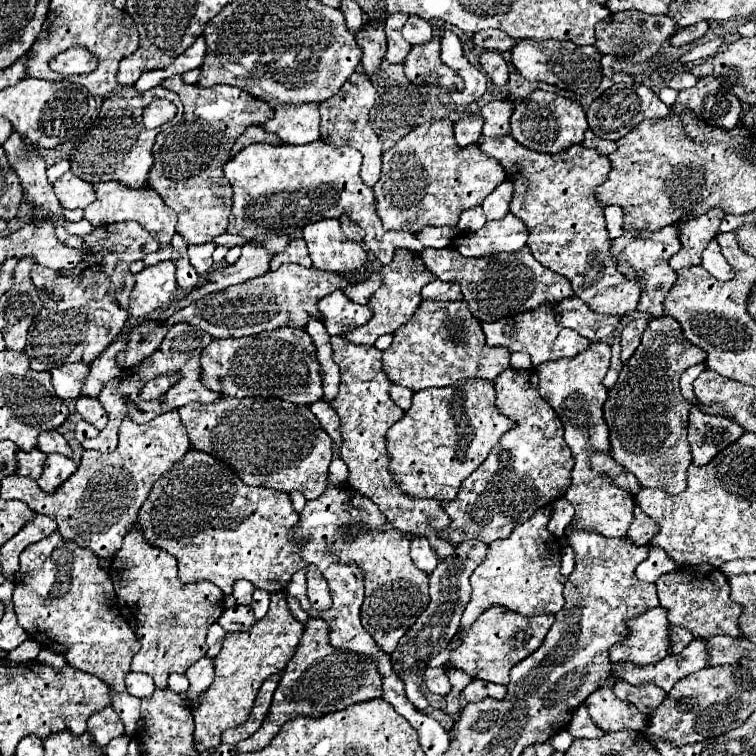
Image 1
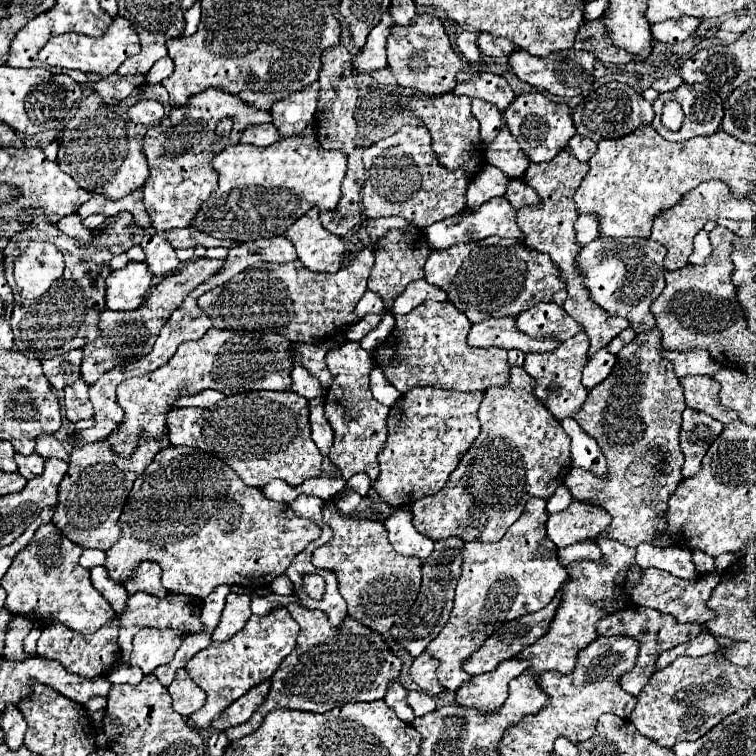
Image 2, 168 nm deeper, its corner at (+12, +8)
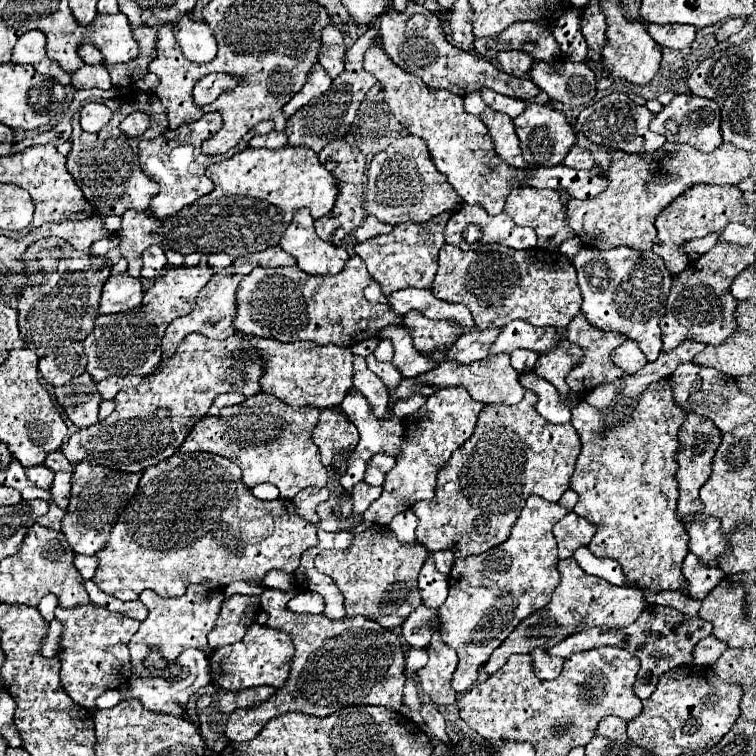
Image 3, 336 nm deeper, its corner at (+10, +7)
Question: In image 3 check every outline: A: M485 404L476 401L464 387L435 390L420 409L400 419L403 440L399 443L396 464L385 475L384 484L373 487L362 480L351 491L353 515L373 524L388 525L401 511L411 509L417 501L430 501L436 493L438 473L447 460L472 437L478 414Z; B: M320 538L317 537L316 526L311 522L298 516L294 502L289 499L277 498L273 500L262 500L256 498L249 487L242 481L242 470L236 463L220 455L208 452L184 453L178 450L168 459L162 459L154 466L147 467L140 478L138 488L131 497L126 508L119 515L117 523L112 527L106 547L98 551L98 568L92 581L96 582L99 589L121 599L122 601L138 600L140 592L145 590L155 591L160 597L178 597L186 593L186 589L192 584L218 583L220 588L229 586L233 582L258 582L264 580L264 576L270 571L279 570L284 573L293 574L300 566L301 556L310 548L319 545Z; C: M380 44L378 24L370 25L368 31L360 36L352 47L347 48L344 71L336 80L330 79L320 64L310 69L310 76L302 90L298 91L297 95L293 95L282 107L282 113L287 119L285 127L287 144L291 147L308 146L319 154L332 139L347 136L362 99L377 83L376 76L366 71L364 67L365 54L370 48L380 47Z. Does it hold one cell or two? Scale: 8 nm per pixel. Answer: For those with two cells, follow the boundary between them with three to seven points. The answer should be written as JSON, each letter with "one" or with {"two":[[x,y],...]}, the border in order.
{"A":{"two":[[381,487],[380,494],[360,517]]},"B":"one","C":{"two":[[332,79],[324,93],[307,102],[287,119]]}}

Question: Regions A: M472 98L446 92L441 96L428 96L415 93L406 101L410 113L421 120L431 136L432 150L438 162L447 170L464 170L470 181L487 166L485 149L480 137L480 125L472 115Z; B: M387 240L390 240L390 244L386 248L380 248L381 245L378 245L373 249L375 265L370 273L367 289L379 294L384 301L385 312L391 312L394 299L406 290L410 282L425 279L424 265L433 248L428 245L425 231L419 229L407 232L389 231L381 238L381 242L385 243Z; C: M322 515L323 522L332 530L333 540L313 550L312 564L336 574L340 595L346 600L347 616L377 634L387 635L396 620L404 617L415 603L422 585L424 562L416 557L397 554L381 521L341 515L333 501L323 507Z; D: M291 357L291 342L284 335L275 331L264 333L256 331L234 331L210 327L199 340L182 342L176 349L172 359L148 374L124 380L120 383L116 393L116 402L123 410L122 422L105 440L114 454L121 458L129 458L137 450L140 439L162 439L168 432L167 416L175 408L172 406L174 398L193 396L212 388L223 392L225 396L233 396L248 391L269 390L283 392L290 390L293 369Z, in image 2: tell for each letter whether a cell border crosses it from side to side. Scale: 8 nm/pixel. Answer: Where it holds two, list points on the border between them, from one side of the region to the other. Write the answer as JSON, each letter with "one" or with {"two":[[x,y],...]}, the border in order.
{"A":"one","B":"one","C":"one","D":"one"}

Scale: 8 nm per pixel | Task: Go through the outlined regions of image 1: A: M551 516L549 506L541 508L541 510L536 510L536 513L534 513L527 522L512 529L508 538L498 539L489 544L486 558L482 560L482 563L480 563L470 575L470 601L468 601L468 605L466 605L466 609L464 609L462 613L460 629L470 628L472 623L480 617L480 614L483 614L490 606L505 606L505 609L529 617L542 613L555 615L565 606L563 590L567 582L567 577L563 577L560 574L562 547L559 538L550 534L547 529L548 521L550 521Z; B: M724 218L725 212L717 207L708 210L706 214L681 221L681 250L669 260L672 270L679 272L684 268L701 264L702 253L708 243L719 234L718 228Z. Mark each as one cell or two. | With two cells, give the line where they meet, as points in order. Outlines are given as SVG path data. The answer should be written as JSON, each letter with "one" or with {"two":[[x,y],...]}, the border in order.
{"A":"one","B":"one"}

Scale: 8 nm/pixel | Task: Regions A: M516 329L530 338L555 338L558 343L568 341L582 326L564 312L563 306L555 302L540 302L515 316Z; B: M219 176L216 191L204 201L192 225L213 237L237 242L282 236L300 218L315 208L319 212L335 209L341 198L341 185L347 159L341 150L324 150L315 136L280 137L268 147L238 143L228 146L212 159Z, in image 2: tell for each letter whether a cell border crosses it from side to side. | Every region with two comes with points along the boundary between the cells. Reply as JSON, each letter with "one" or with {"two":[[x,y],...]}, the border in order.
{"A":"one","B":"one"}

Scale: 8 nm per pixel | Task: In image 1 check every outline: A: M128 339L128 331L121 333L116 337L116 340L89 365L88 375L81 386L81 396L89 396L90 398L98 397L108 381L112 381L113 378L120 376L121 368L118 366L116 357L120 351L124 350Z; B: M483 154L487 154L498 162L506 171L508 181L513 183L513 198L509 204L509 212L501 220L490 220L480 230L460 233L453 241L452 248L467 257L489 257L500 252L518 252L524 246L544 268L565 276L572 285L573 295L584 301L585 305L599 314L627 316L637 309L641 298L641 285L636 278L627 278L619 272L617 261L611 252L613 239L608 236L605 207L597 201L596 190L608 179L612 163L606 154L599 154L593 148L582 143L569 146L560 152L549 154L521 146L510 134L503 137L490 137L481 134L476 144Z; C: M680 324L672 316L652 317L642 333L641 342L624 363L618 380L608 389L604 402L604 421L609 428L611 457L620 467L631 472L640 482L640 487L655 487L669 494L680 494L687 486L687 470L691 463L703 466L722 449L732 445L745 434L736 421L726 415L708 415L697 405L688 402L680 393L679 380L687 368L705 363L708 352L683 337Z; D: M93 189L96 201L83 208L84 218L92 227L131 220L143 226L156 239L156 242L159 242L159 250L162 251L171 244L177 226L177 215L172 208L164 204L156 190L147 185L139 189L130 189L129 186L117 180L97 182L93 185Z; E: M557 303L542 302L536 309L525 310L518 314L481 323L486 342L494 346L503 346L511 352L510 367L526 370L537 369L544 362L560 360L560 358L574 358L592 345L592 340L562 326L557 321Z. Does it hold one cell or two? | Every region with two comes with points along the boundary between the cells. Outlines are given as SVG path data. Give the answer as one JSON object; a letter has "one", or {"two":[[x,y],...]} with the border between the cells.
{"A":"one","B":{"two":[[509,212],[523,222],[528,232],[526,245]]},"C":{"two":[[693,405],[688,410],[686,427],[686,439],[692,462]]},"D":"one","E":{"two":[[511,352],[513,350],[524,352],[533,366]]}}

